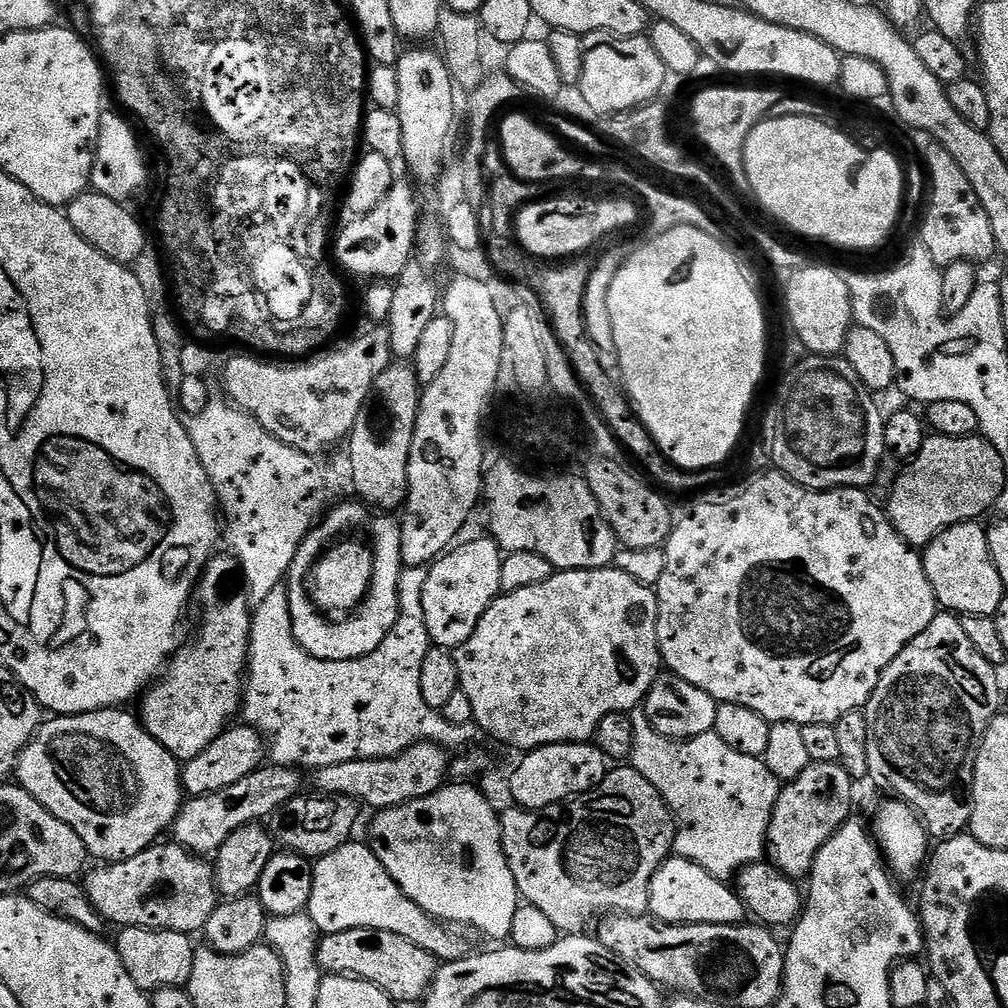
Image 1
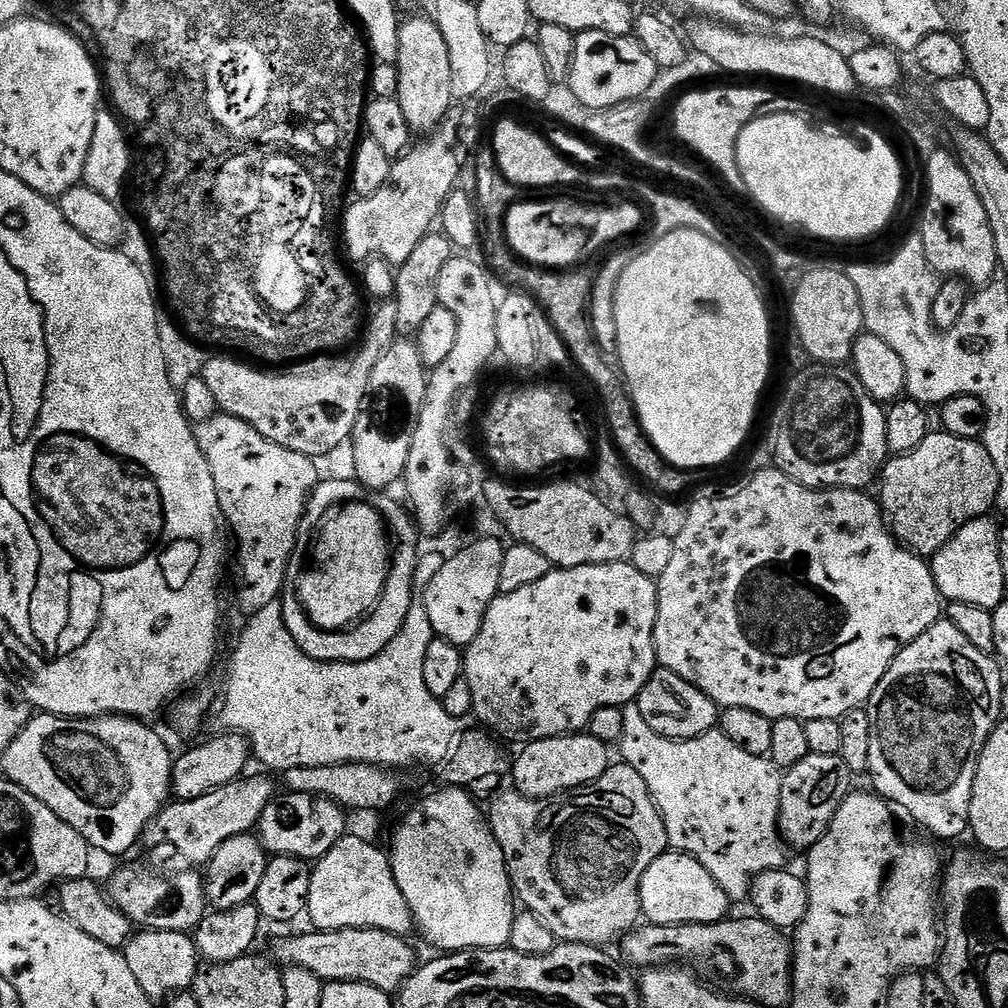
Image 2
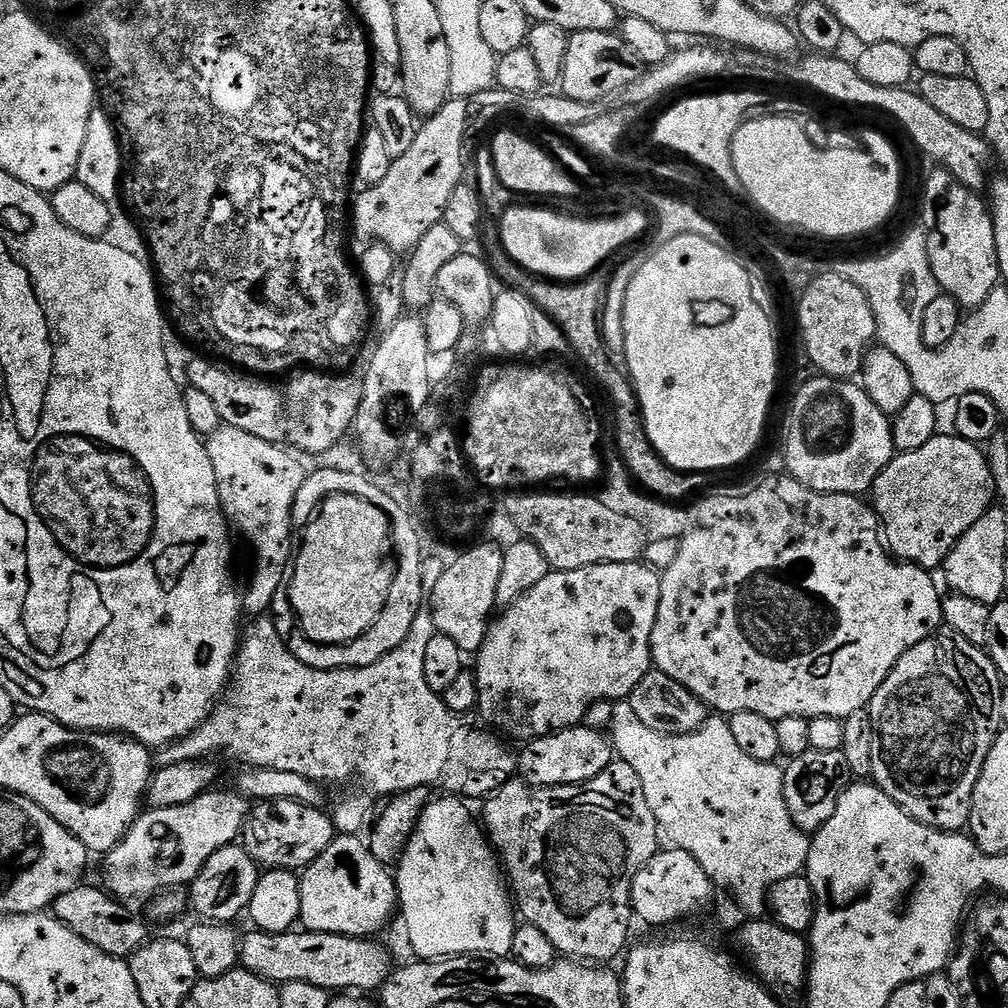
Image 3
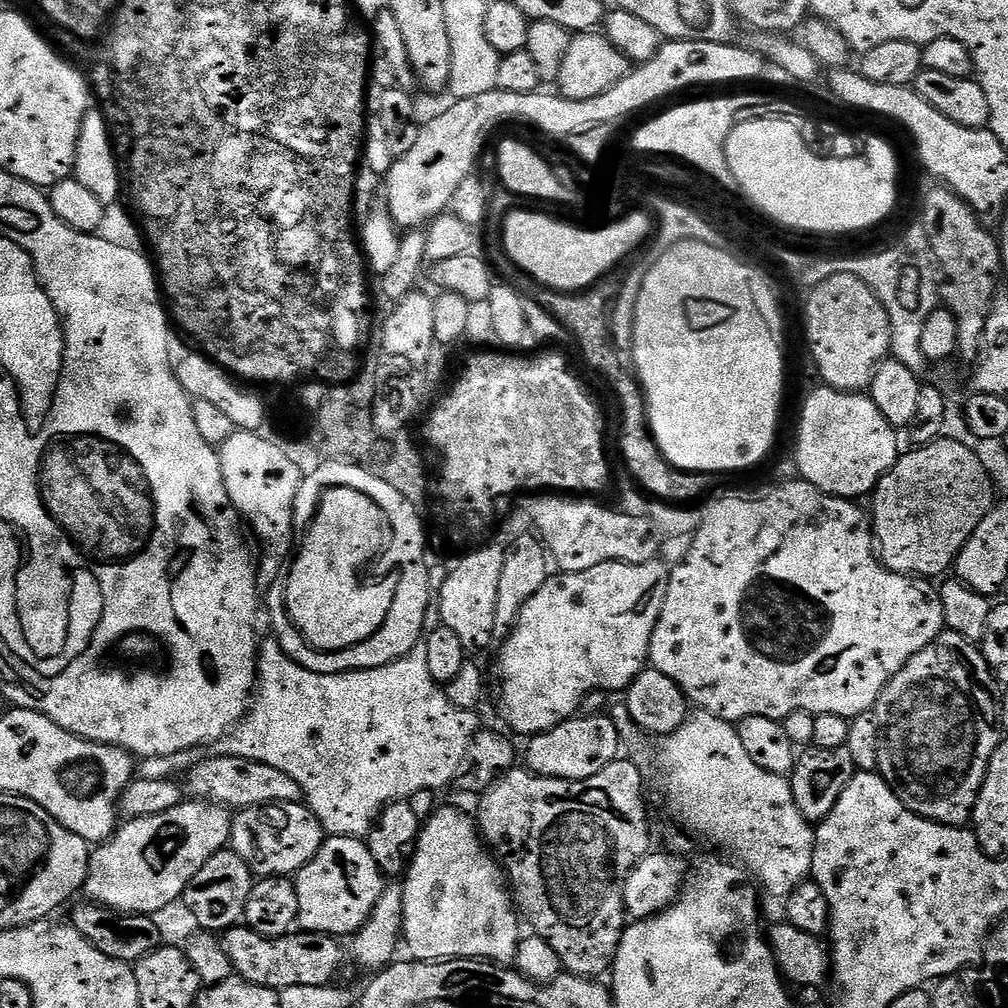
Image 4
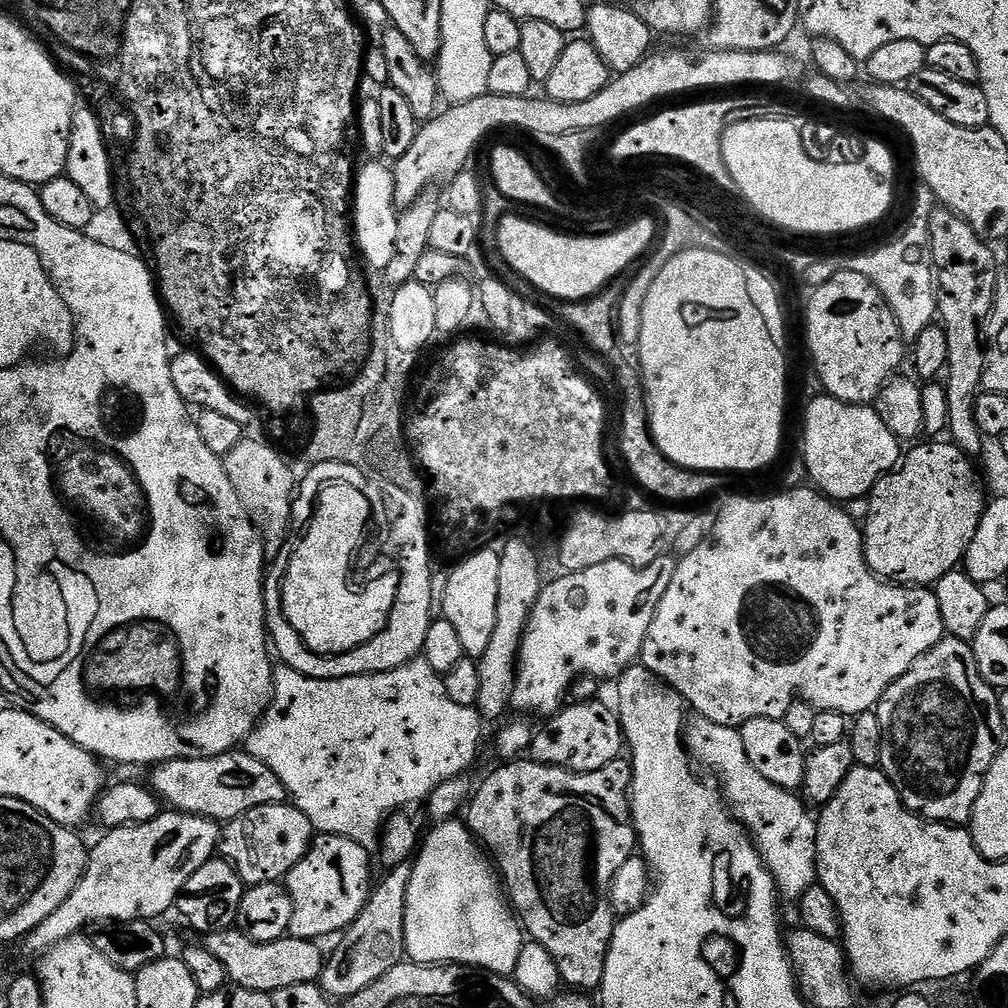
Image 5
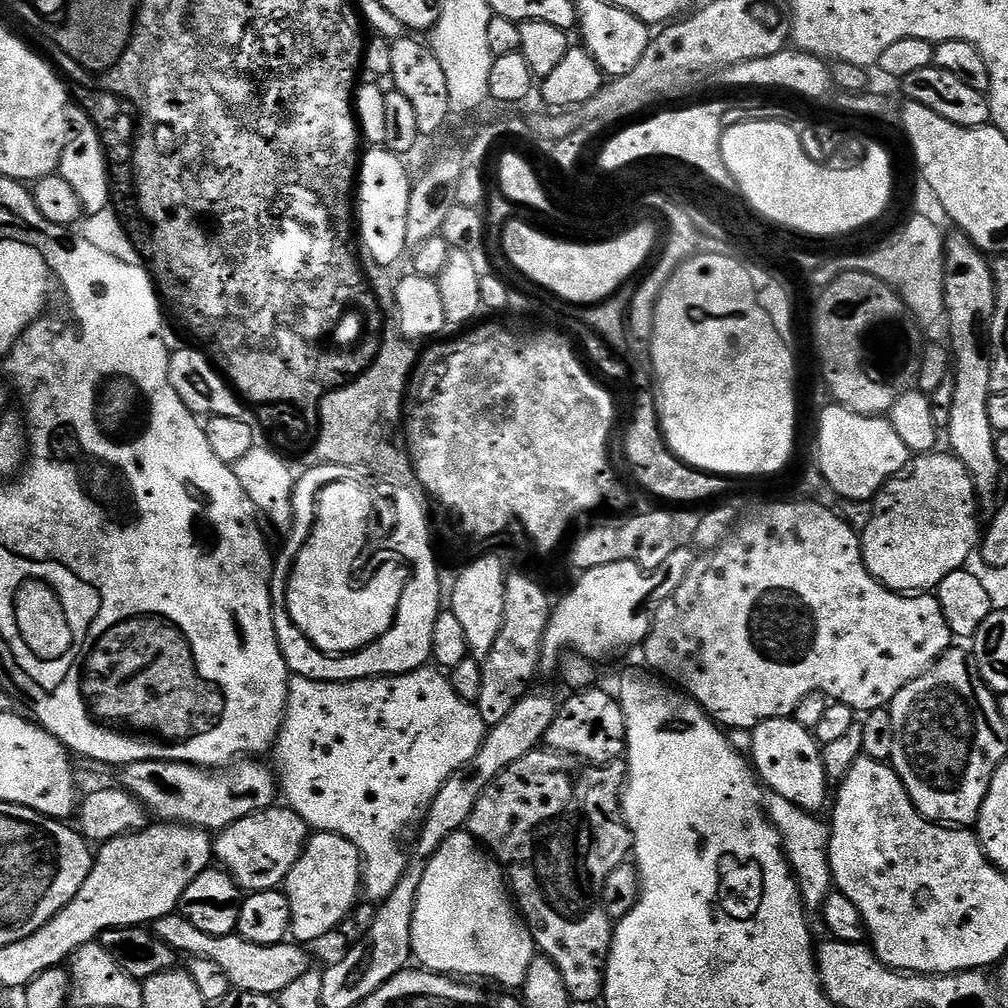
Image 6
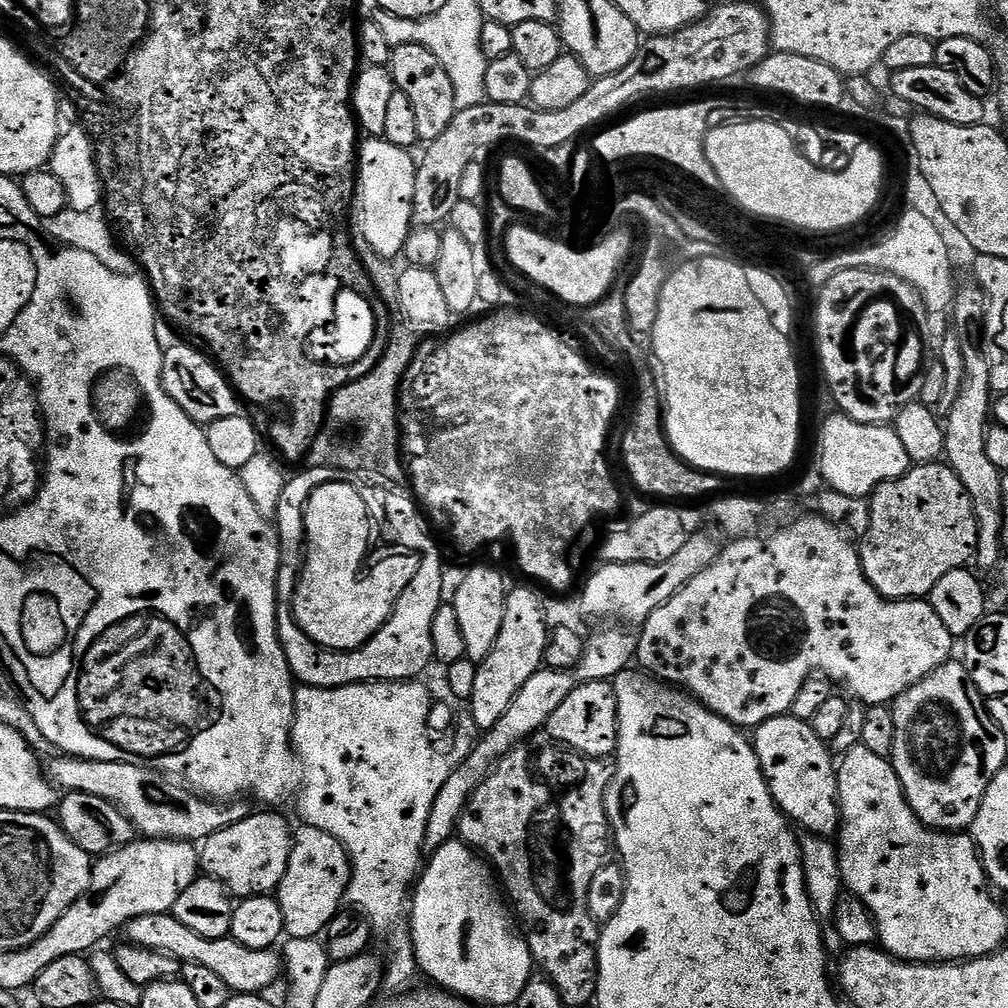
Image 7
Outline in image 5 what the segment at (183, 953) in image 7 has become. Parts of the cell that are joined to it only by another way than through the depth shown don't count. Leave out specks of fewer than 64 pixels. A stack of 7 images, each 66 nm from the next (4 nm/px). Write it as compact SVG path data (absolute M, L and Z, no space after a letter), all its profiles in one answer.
M242 930L209 932L202 946L222 962L229 981L235 987L274 994L283 988L297 988L300 984L315 985L326 963L325 953L320 953L319 943L310 940L285 938L274 942L254 942Z

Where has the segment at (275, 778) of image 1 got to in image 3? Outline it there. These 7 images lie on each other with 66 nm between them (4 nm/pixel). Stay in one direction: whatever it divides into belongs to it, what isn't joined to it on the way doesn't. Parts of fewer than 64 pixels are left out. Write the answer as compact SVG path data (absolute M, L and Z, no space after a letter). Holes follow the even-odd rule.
M236 790L216 791L203 792L194 802L182 806L141 811L132 829L103 857L103 887L124 902L148 902L169 890L191 885L202 866L210 862L210 854L241 839L244 823L248 820L250 801L247 796ZM156 852L168 860L176 856L176 864L156 864Z

